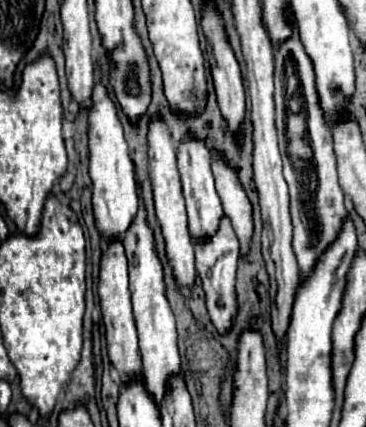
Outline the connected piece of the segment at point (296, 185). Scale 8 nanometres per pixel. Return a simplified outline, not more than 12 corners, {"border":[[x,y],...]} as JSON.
{"border":[[296,27],[274,103],[302,277],[348,209]]}

